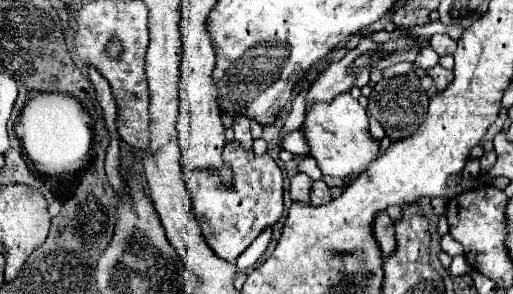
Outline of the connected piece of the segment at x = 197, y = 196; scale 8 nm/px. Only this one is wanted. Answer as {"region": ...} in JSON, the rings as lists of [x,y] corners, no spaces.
{"region":[[[235,139],[227,141],[223,159],[233,171],[233,183],[229,187],[221,187],[213,171],[191,171],[185,175],[185,183],[191,195],[195,219],[201,231],[205,231],[209,247],[213,247],[221,259],[235,261],[265,229],[265,225],[277,223],[283,215],[283,177],[279,165],[269,153],[255,155]]]}

